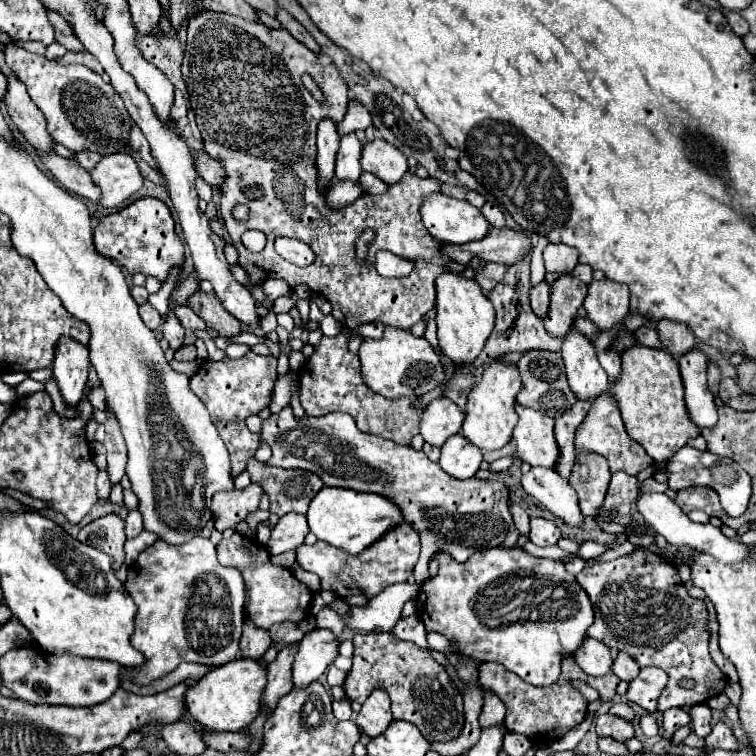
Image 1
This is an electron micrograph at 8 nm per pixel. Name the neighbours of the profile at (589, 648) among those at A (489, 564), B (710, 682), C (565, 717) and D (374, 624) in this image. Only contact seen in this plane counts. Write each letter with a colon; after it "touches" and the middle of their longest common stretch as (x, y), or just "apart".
A: touches (580, 646)
B: touches (601, 643)
C: touches (588, 673)
D: apart

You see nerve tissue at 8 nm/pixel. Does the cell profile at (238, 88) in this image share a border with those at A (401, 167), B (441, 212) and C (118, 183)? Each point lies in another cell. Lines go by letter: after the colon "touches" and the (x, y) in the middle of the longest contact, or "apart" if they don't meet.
A: touches (398, 181)
B: touches (422, 219)
C: apart

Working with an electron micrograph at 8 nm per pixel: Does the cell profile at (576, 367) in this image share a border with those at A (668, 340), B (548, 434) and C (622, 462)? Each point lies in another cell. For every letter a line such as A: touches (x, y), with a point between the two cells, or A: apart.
A: apart
B: apart
C: touches (599, 394)

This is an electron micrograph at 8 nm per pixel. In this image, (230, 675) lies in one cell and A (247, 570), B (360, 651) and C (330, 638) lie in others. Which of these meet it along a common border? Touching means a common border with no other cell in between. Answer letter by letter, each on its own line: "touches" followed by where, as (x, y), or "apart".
A: apart
B: apart
C: apart

